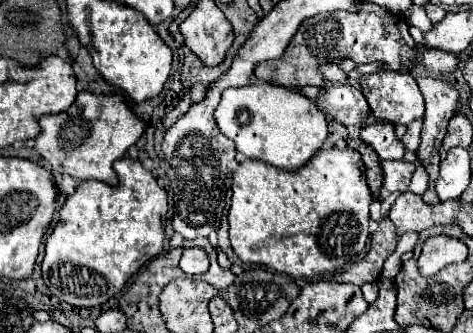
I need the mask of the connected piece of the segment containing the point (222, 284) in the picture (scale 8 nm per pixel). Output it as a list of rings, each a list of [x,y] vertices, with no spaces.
[[[200,237],[200,239],[196,239],[196,241],[200,241],[200,247],[202,247],[206,253],[210,253],[210,269],[208,269],[206,273],[202,273],[202,275],[192,277],[192,279],[206,281],[206,283],[210,283],[218,293],[224,293],[224,291],[232,285],[232,281],[234,281],[234,273],[232,273],[232,271],[224,271],[224,269],[220,269],[218,261],[216,261],[216,251],[210,247],[210,243],[208,243],[206,237]]]

